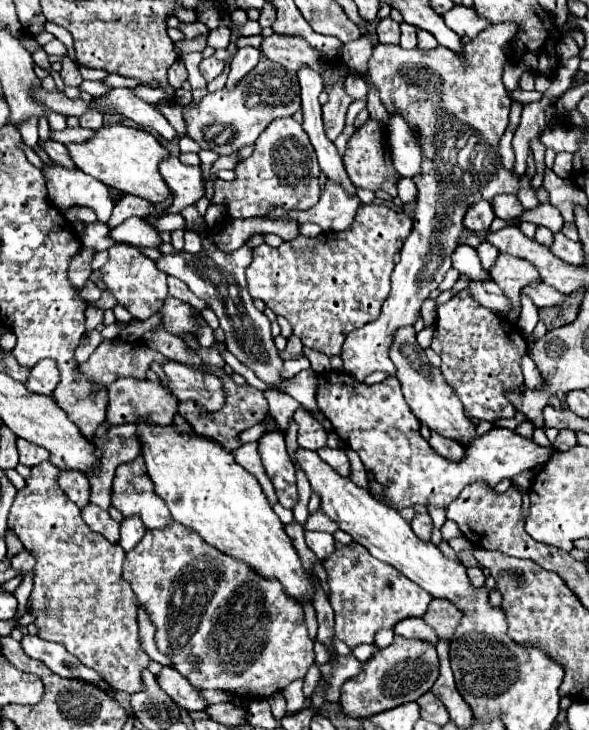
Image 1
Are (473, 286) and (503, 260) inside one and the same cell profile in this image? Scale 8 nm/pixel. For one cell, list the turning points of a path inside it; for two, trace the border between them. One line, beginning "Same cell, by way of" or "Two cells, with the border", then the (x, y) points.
Two cells, with the border (490, 279), (498, 284), (498, 287), (504, 292), (506, 299), (511, 303), (512, 309), (509, 315), (505, 317)

